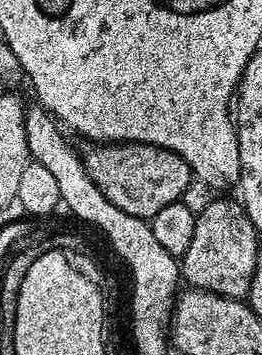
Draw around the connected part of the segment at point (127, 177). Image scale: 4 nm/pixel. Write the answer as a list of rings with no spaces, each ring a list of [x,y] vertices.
[[[98,143],[84,153],[86,171],[92,183],[104,191],[108,203],[116,203],[120,211],[149,219],[168,203],[182,200],[192,179],[190,165],[180,155],[159,145],[137,143]]]

